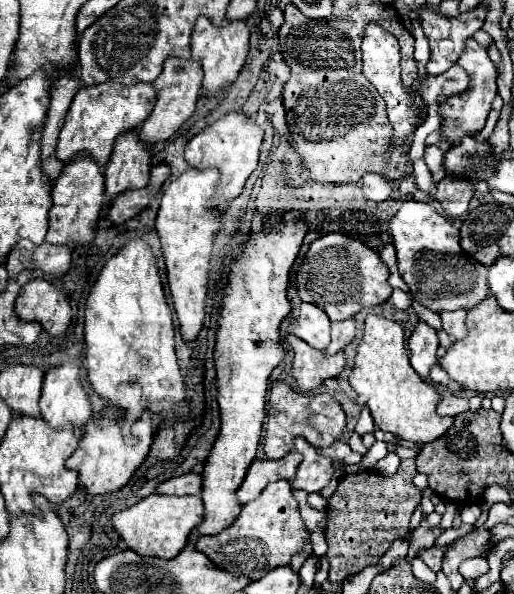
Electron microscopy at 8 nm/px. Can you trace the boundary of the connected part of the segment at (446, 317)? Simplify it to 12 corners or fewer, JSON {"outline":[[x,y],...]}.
{"outline":[[465,308],[441,310],[443,330],[461,340],[465,328]]}

